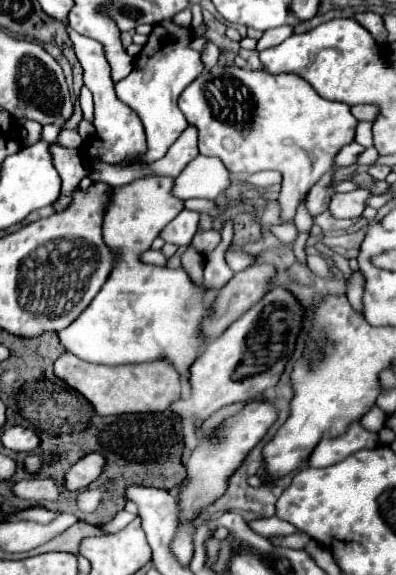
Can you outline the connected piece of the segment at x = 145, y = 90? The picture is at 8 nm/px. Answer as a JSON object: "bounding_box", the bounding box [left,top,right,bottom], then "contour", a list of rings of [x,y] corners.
{"bounding_box":[115,19,205,163],"contour":[[[171,19],[159,21],[149,33],[149,41],[143,45],[141,53],[135,57],[135,69],[115,85],[117,97],[129,105],[143,121],[147,133],[147,153],[145,163],[161,159],[167,149],[177,141],[177,137],[187,129],[187,119],[177,107],[177,99],[183,89],[205,69],[199,51],[191,49],[193,31],[191,27],[181,27]]]}

